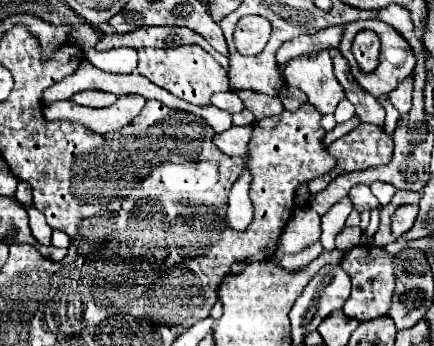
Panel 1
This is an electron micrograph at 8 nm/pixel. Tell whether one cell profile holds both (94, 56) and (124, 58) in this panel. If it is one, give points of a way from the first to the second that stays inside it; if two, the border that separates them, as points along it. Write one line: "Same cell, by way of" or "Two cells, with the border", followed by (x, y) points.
Same cell, by way of (109, 59)

